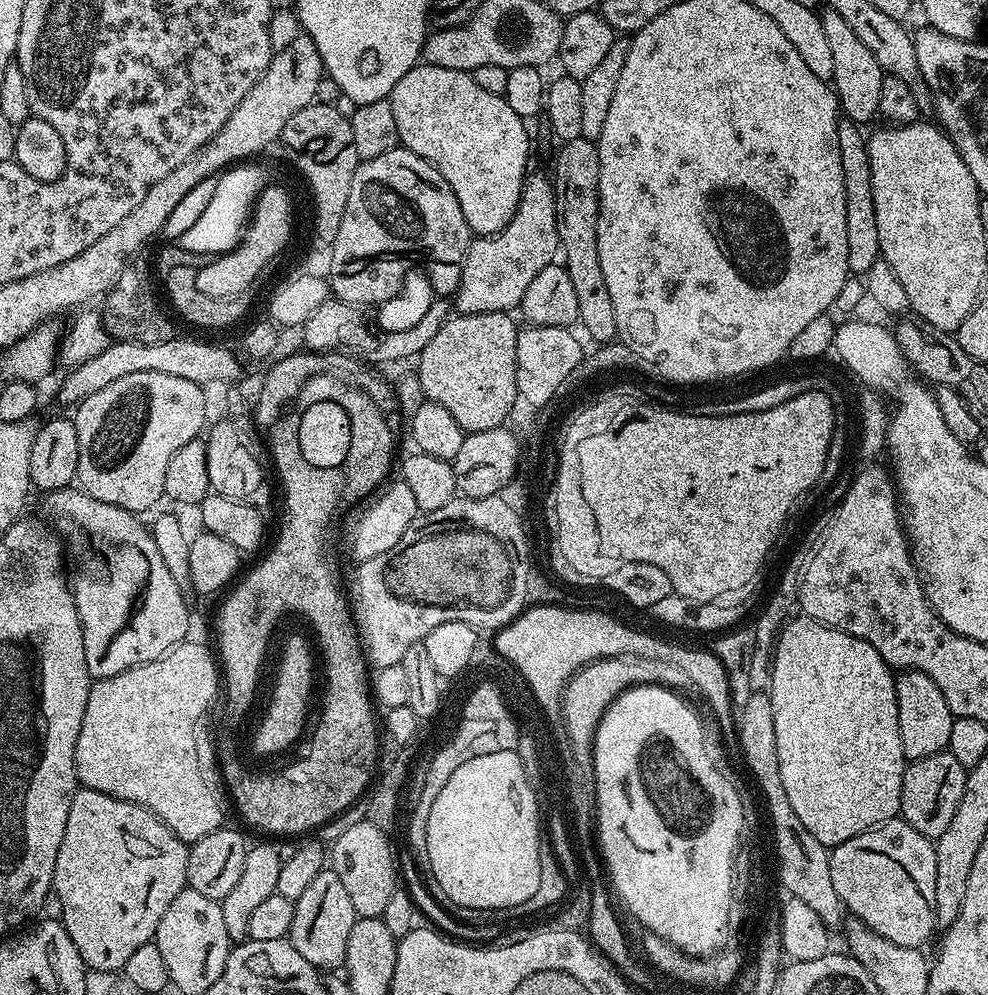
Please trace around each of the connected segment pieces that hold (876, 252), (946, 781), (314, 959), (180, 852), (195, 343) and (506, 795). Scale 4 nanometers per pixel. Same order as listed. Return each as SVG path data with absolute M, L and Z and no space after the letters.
M842 118L838 122L838 158L842 158L842 182L844 183L844 189L846 190L846 262L848 263L849 273L863 274L870 270L870 266L874 266L874 262L881 259L880 255L880 243L878 242L878 218L874 215L874 186L872 185L872 179L870 178L870 158L868 157L868 141L865 133L863 132L861 125L854 123L852 120Z
M946 750L911 761L904 769L899 815L923 836L940 836L942 830L950 826L950 818L954 818L954 810L958 810L958 802L962 802L962 790L966 790L967 777L968 769Z
M325 870L318 873L314 882L310 882L305 892L294 901L294 920L287 939L291 940L294 950L298 950L298 954L302 954L302 958L306 958L306 962L310 962L317 970L336 970L346 958L346 941L357 918L338 874Z
M77 787L74 798L70 802L70 815L66 818L66 834L62 834L62 846L58 846L58 858L54 862L52 886L54 896L60 899L61 914L59 913L59 915L62 917L64 929L70 934L74 946L78 946L78 954L89 969L119 973L123 969L126 958L130 958L130 954L134 954L134 950L138 950L138 946L149 943L155 937L158 922L162 922L162 914L166 914L170 902L174 902L174 898L178 898L178 894L188 887L186 878L188 850L189 845L178 839L148 808L129 800L119 800L110 794L102 794L93 788Z
M183 334L174 340L147 345L141 342L110 342L98 358L90 358L90 362L82 362L82 366L71 369L68 377L60 384L60 400L69 406L75 406L90 394L102 390L102 386L110 386L110 382L118 382L118 378L126 378L126 374L142 374L157 372L171 374L173 378L186 378L201 386L208 384L231 385L241 379L240 364L236 356L228 348L219 348L216 344L207 344L204 340L187 340Z
M516 750L498 754L482 754L478 758L470 758L470 762L462 762L462 766L454 770L454 775L446 782L446 786L442 786L438 798L434 798L434 806L430 806L430 818L426 822L427 849L430 854L430 866L434 870L434 878L438 878L442 890L446 890L446 894L450 894L450 898L459 904L504 906L508 902L524 900L524 895L532 892L532 887L534 887L534 828L541 820L540 812L536 807L535 794L527 778L527 770Z

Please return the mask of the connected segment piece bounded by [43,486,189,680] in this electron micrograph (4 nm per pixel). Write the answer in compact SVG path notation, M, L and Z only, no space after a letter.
M76 486L49 492L43 499L45 514L53 520L53 525L61 524L59 533L67 545L69 542L74 548L80 563L76 577L71 577L70 587L72 595L78 598L82 646L89 677L105 680L139 664L154 662L189 639L185 593L163 562L149 525L143 524L137 513L122 510L122 506L110 506L110 502L98 502L98 498L90 498Z

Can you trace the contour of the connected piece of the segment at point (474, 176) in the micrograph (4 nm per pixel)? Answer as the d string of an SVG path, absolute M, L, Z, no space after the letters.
M423 62L411 68L398 82L398 86L394 86L390 97L392 109L394 110L394 118L398 125L398 134L400 135L400 144L408 148L414 154L418 154L422 158L426 158L426 162L430 162L438 170L438 174L442 174L442 178L446 178L446 182L450 182L450 190L454 190L454 200L458 202L458 206L462 206L462 218L466 218L468 227L472 229L476 236L493 236L495 232L501 232L508 225L510 218L514 218L516 207L520 205L520 195L522 194L522 186L524 185L524 177L530 171L528 165L528 127L529 125L518 114L514 114L514 110L510 110L510 106L504 101L503 96L498 94L489 94L487 90L481 90L478 82L474 82L472 73L463 72L462 70L446 70L446 66L434 66L433 64L425 64Z

